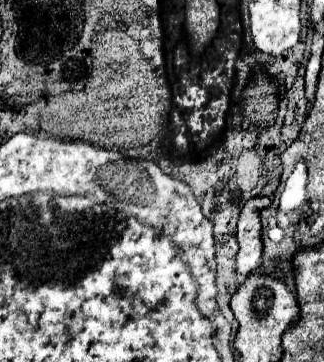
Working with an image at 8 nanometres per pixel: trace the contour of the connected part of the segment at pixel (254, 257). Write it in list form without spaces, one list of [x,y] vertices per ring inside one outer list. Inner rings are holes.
[[[257,196],[251,198],[239,216],[237,224],[237,240],[239,240],[239,252],[237,252],[237,272],[247,276],[255,268],[261,266],[261,254],[263,254],[263,242],[261,242],[261,208],[269,206],[269,198]]]

